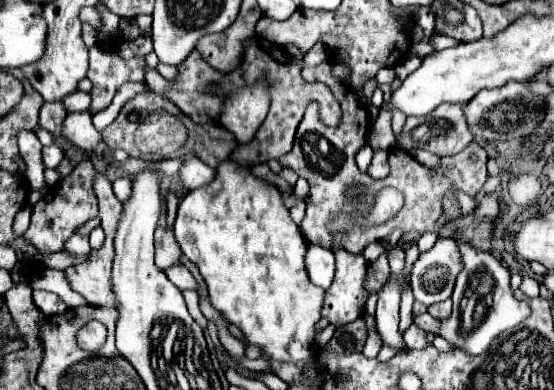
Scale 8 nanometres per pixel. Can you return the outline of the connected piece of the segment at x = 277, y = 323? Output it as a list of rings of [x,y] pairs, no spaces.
[[[223,161],[217,171],[219,179],[215,179],[215,183],[193,189],[181,199],[173,225],[175,239],[203,275],[213,309],[217,309],[229,325],[239,327],[245,343],[257,345],[263,355],[273,361],[305,361],[317,351],[317,323],[325,297],[325,289],[313,285],[307,275],[307,241],[291,221],[287,207],[283,207],[283,195],[277,187],[253,177],[245,167],[231,161]]]

